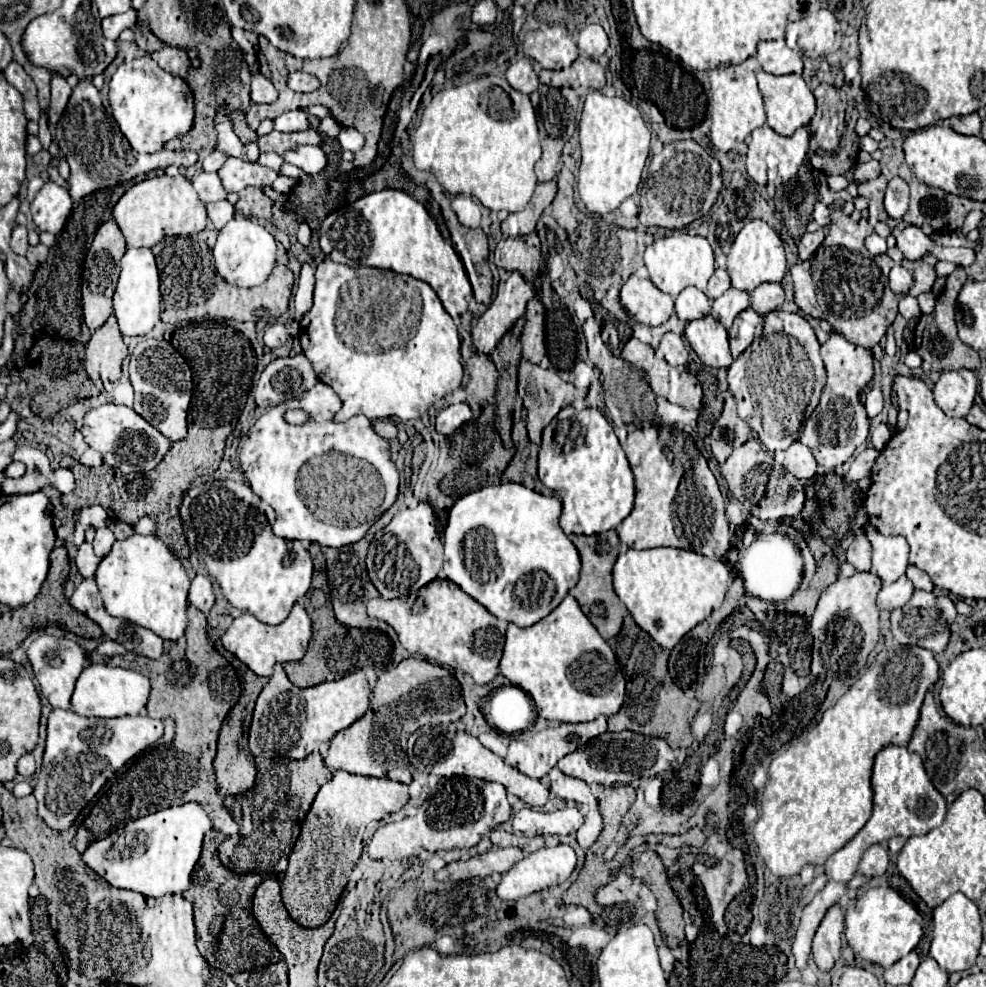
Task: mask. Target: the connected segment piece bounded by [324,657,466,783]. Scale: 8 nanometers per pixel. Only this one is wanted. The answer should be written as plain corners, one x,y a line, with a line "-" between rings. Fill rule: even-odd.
404,659
398,667
382,673
372,691
372,701
368,711
354,721
350,727
342,729
330,741
326,755
326,765
332,769
342,769
354,775
382,777
390,781
410,783
412,775
408,771
406,741
410,733
422,727
422,717
426,723
450,723
466,713
462,701
460,683
456,677
440,665
432,665
426,659
-
376,713
376,725
374,725

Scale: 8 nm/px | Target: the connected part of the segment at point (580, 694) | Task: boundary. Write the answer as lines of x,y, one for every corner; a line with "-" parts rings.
572,595
532,627
508,625
500,673
530,693
538,715
548,721
582,723
600,715
610,717
620,711
626,695
626,679
616,655

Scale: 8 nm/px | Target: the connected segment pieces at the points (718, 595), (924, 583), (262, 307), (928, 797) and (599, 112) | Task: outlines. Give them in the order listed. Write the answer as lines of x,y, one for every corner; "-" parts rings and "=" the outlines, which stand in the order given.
658,547
658,549
646,549
646,551
628,549
618,557
614,565
616,595
628,607
628,611
632,613
640,629
644,629
660,647
666,647
666,649
672,649
690,629
702,623
714,611
716,605
722,605
730,581
732,581
732,571
722,559
708,559
694,551
674,549
674,547
=
910,565
910,567
908,567
908,571
906,571
906,575
908,575
908,579
914,583
914,587
916,587
916,589
922,589
922,591
932,591
932,589
934,589
934,585
932,585
930,577
928,577
922,569
918,569
918,567
=
166,237
158,245
152,247
154,257
158,259
158,269
160,269
160,291
162,291
162,321
164,323
176,323
183,326
193,322
203,322
208,318
224,321
258,321
258,319
278,319
282,313
288,309
288,301
292,296
292,285
294,285
294,275
286,265
276,265
268,281
260,287
254,289
238,289
236,286
228,285
222,277
212,267
212,251
208,245
198,239
198,237
=
890,745
890,747
884,747
876,755
874,773
872,773
872,787
874,787
874,811
872,811
872,817
842,849
838,849
832,857
828,857
828,863
824,865
828,883
824,885
822,891
816,893
816,897
810,901
810,905
806,905
804,911
802,911
802,921
800,921
800,927
796,931
796,941
792,945
792,953
796,957
798,969
806,967
808,957
810,957
812,937
814,937
820,921
824,919
826,911
832,905
836,905
840,901
840,897
846,893
848,883
850,883
850,879
854,877
854,873
858,869
858,863
860,863
864,851
870,845
888,841
888,839
892,839
896,835
902,835
902,837
926,835
930,829
942,825
942,821
946,817
946,809
948,809
946,799
936,791
936,787
928,779
920,755
910,753
906,747
=
590,91
586,95
578,129
582,147
578,193
590,213
606,215
636,193
650,153
650,129
634,105
622,97
606,97
600,91

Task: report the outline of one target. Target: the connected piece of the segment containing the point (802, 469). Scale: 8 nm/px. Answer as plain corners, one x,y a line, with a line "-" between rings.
794,441
784,451
784,469
796,475
798,479
810,479
816,473
816,459
806,445
802,445
800,441

